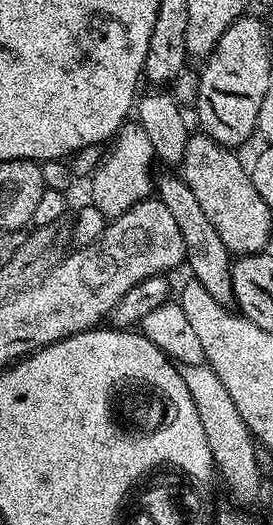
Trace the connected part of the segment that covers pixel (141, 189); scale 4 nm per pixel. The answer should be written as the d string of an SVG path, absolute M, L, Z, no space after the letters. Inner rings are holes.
M128 120L119 128L110 143L111 151L104 153L99 159L99 165L91 171L90 201L109 220L119 218L129 208L153 194L153 174L151 178L151 162L156 159L155 149L145 133L145 128L138 120Z

